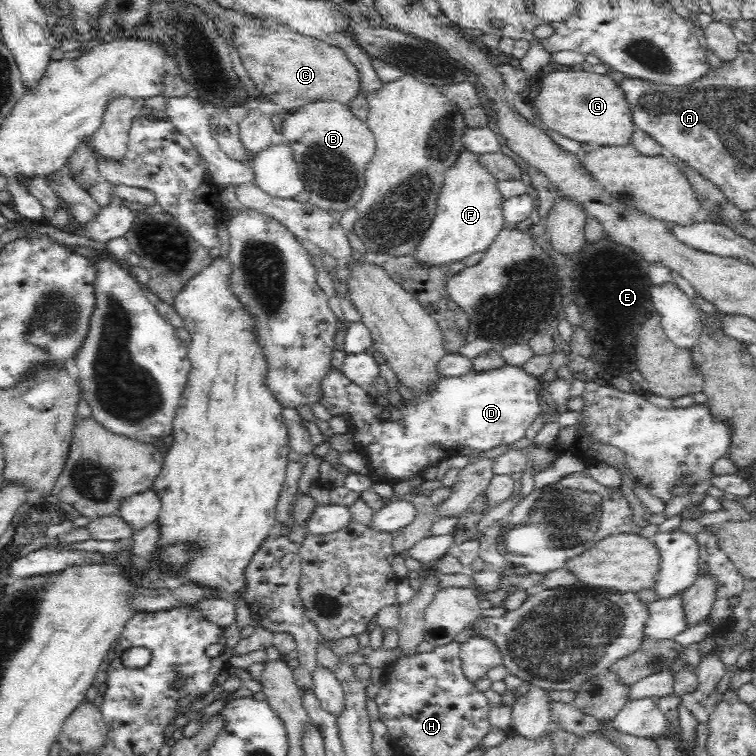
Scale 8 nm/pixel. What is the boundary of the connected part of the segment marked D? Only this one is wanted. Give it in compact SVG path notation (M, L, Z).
M364 353L345 354L342 368L330 366L320 377L317 386L317 402L334 418L342 418L348 427L348 436L354 444L352 452L364 458L368 475L373 484L392 485L408 482L419 471L426 471L428 466L436 466L443 460L454 458L464 450L490 452L492 448L508 446L524 437L526 430L534 424L541 413L538 401L538 384L541 379L526 374L519 366L506 365L490 372L465 372L460 376L438 377L433 383L413 390L413 396L403 398L392 404L378 404L375 398L367 394L366 386L373 384L379 373L379 365Z

